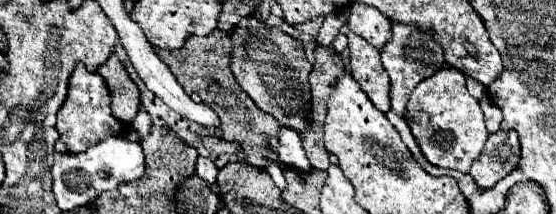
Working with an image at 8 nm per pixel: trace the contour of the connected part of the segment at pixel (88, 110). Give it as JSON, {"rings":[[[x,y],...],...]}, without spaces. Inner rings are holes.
{"rings":[[[77,64],[69,80],[69,94],[61,110],[57,112],[57,132],[61,140],[67,144],[69,152],[73,154],[85,152],[87,146],[97,144],[107,136],[119,136],[127,132],[127,126],[111,116],[109,104],[111,104],[111,96],[107,92],[107,86],[103,84],[103,78],[99,74],[91,74],[83,64]]]}

